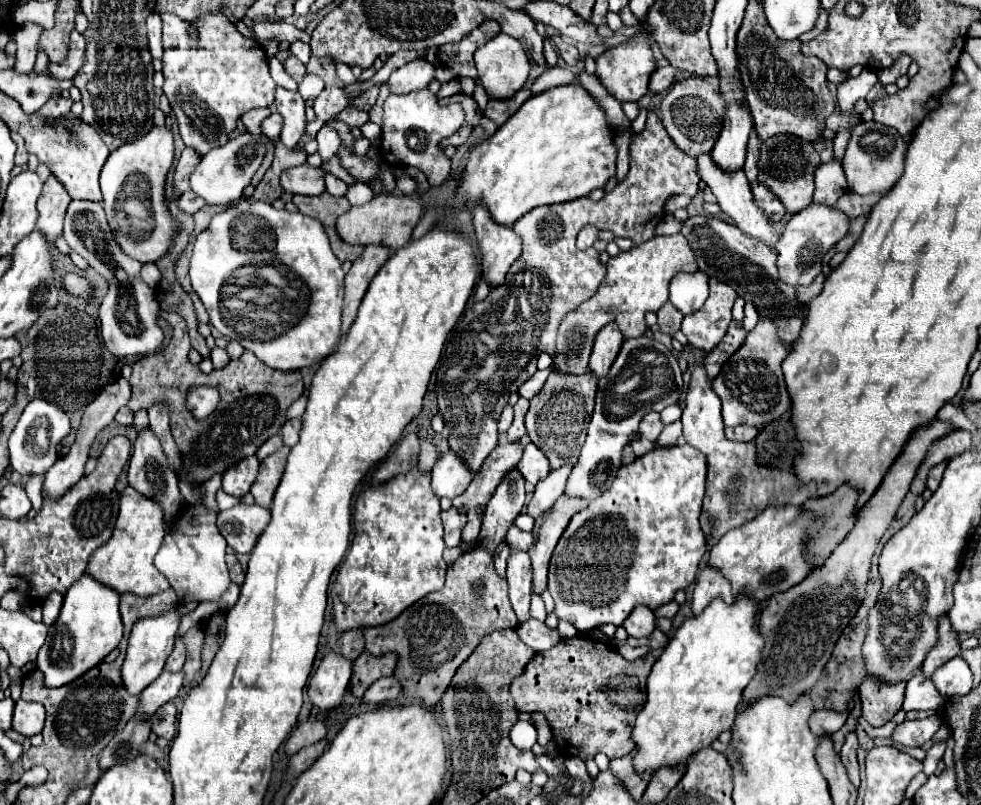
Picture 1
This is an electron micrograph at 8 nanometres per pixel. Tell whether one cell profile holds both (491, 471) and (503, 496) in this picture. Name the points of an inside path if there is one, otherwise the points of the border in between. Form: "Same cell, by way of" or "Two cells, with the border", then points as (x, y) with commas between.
Two cells, with the border (478, 543), (483, 514), (485, 513), (488, 501), (490, 501), (491, 496), (502, 482), (502, 479), (505, 479), (505, 476), (513, 468), (516, 468)

